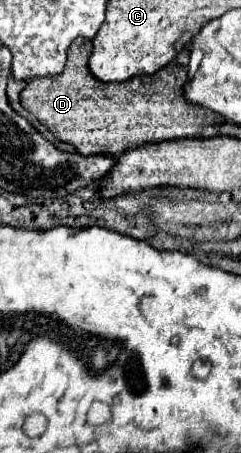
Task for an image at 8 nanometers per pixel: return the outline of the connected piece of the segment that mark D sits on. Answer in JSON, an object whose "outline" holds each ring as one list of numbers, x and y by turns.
{"outline":[[91,43,69,47,65,71,49,79,31,79,19,95,21,105,45,125,59,141,73,145,81,155,121,155,143,143,159,143,179,137,213,137,225,125,225,119,185,103,181,91,187,71,167,65,155,75,133,77,125,83,101,83,87,67]]}

